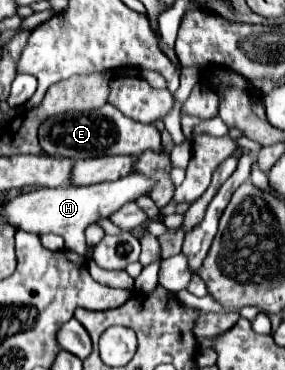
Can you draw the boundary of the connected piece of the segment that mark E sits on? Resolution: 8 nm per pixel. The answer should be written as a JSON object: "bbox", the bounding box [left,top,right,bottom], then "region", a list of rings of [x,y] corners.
{"bbox":[39,104,161,158],"region":[[[105,104],[97,110],[71,110],[49,116],[39,126],[39,146],[49,156],[65,158],[97,158],[109,154],[141,154],[145,150],[161,150],[161,136],[153,124],[143,124],[127,118],[113,104]]]}

